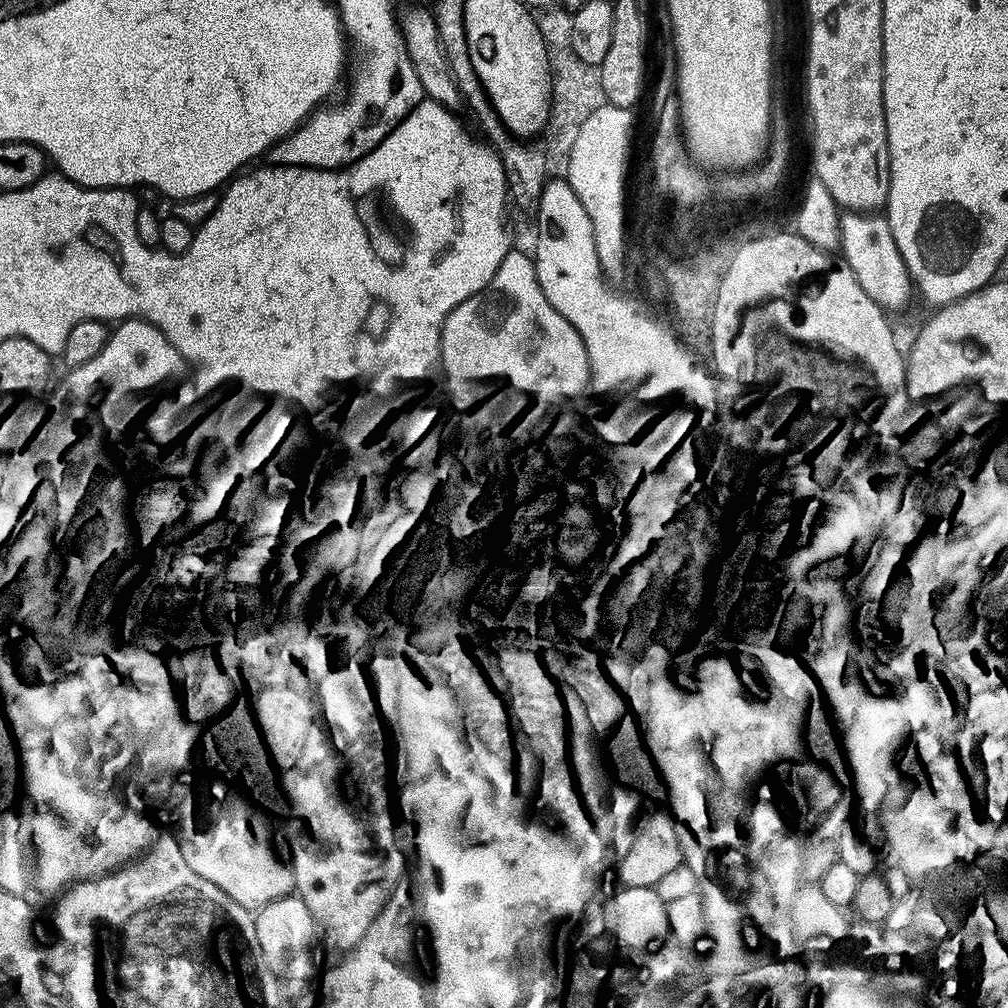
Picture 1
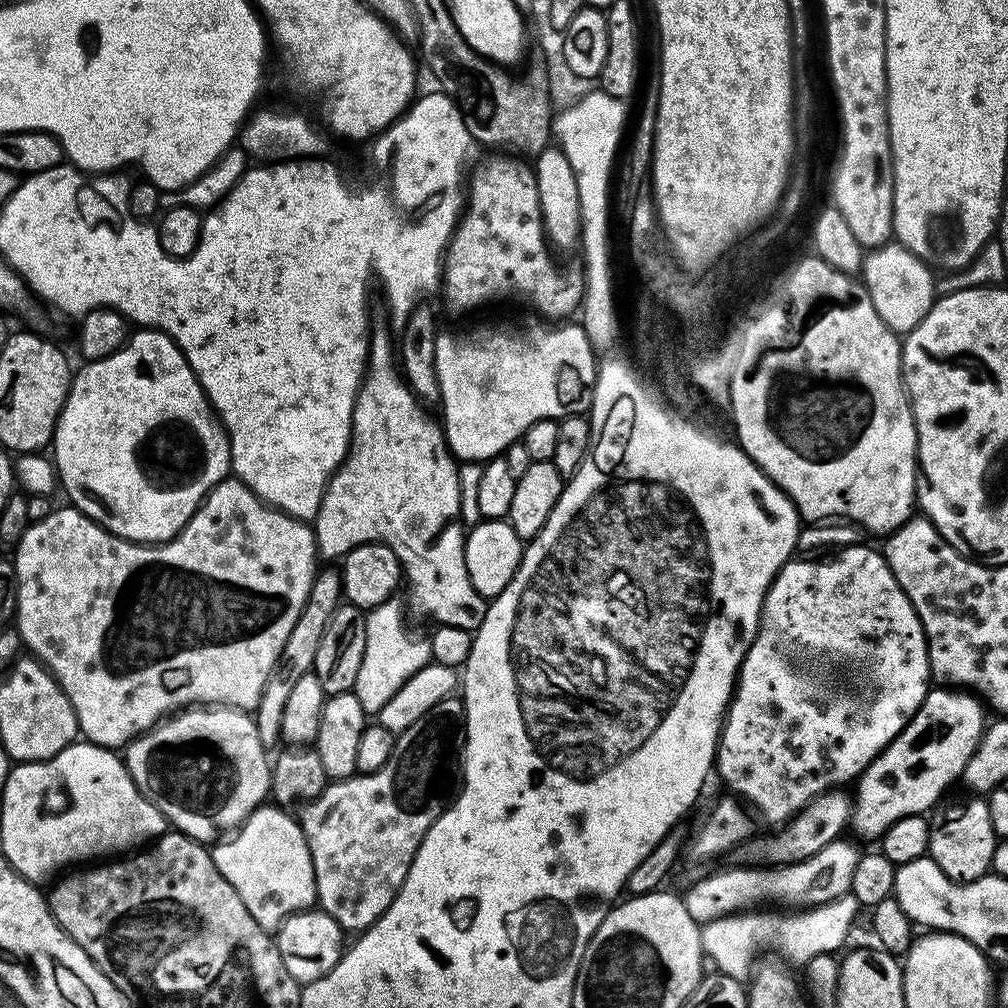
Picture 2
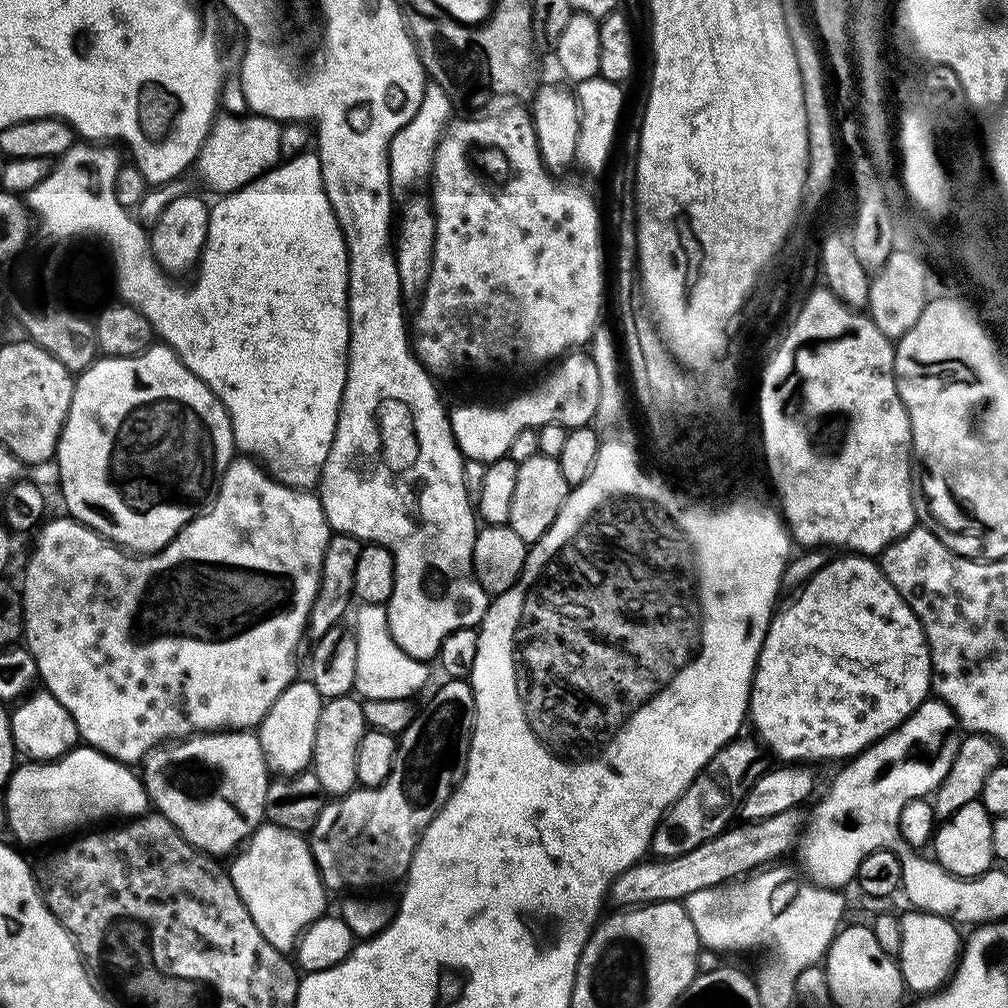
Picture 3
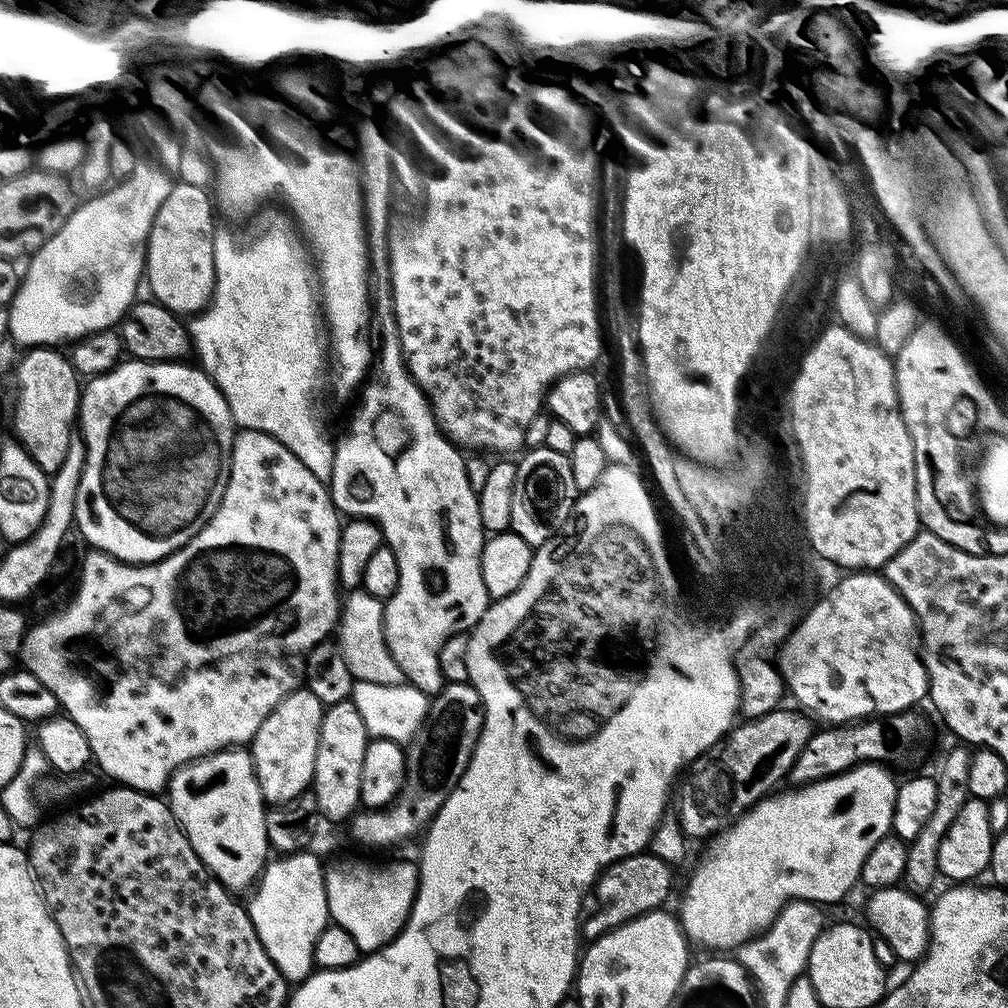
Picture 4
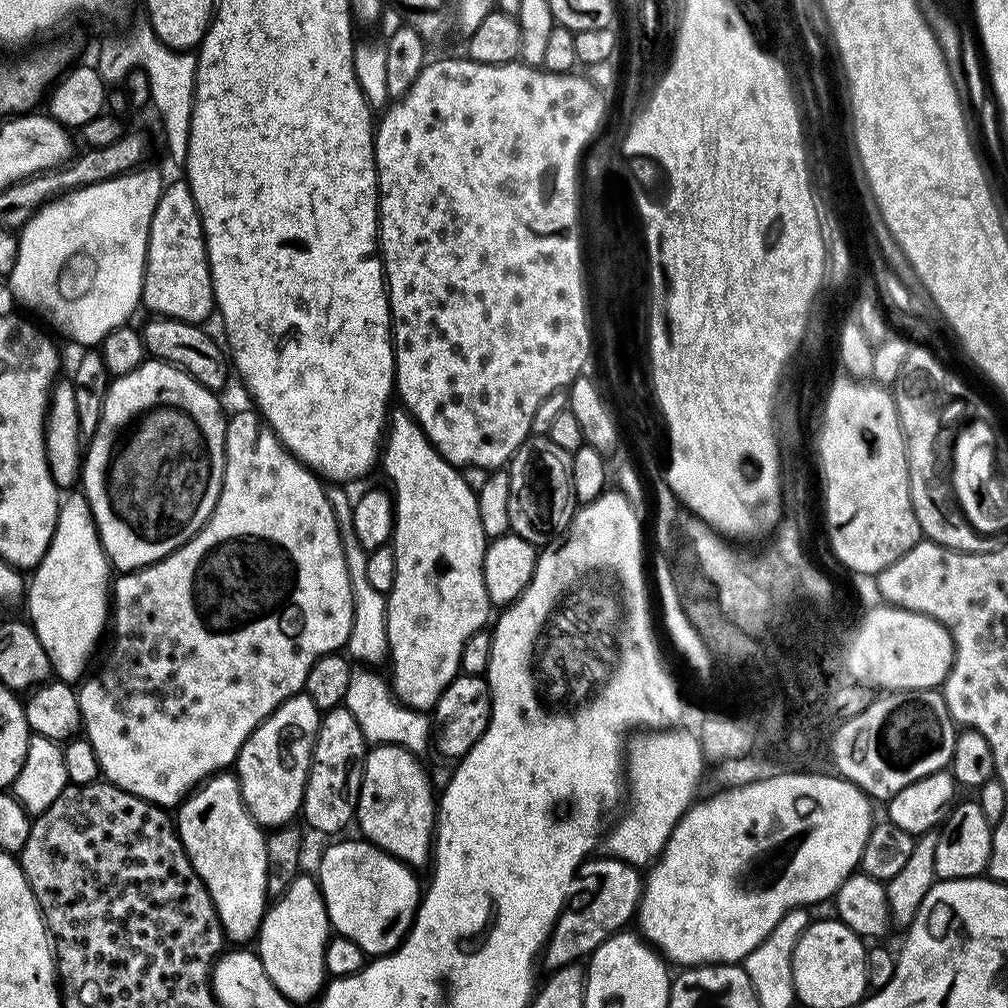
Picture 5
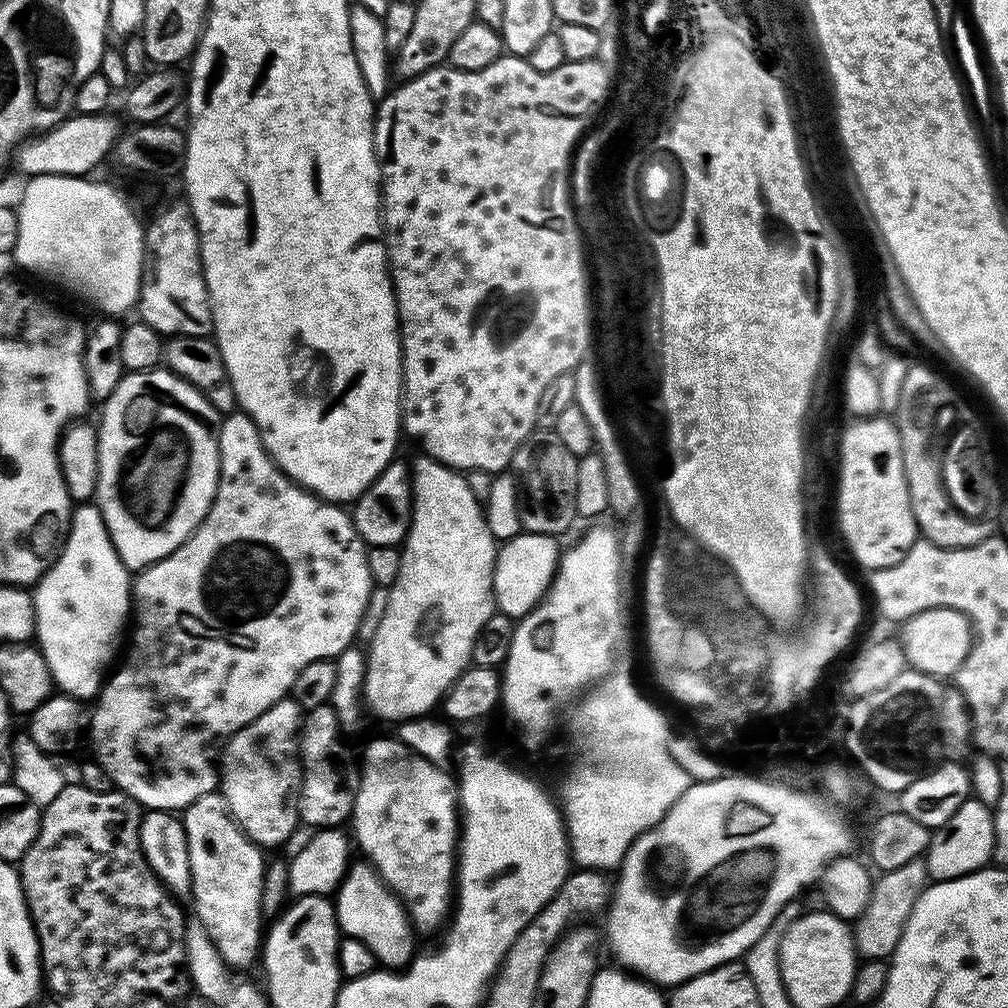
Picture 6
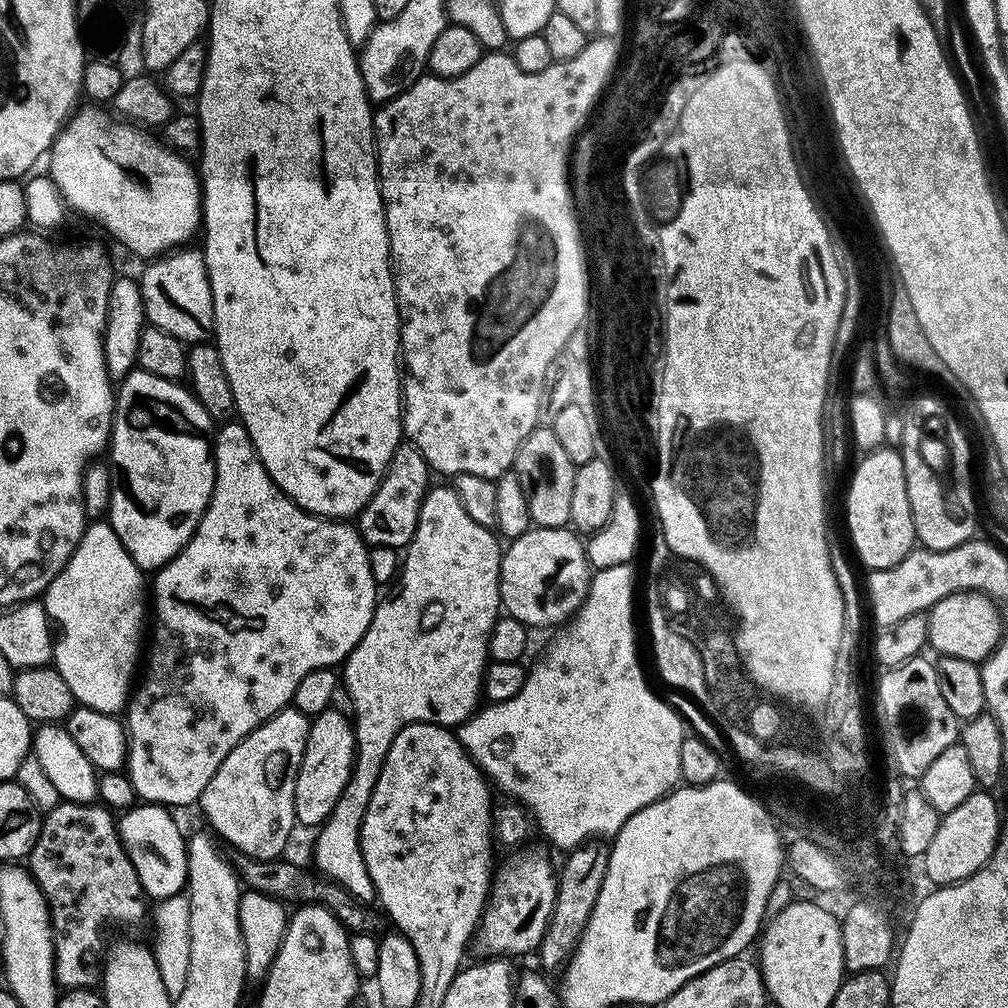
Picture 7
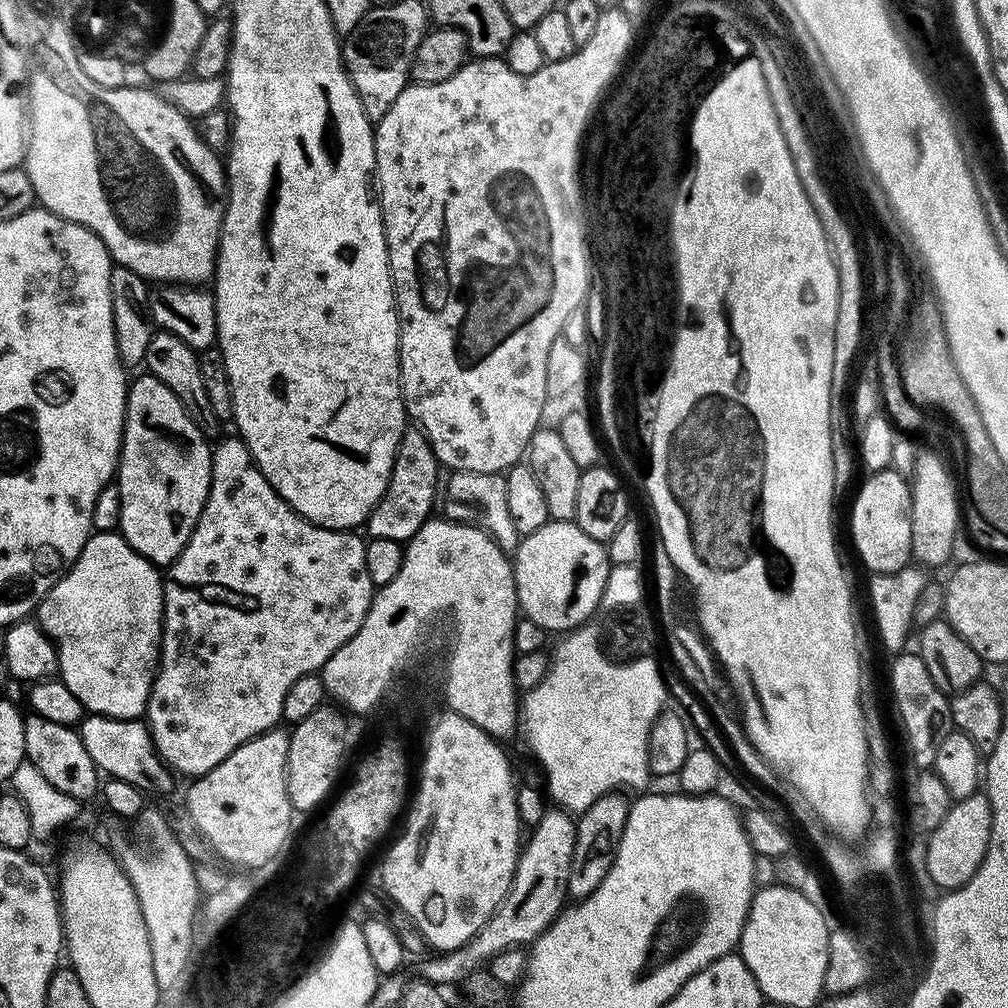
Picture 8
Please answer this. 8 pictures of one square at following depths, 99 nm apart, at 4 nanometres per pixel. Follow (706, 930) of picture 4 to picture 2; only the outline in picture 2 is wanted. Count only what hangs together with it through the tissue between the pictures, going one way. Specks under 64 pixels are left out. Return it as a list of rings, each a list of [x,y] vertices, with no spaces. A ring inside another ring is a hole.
[[[933,687],[907,726],[873,758],[868,769],[860,773],[854,791],[851,831],[880,838],[903,816],[919,816],[934,807],[940,795],[963,777],[966,762],[970,762],[984,736],[983,707],[971,691]]]

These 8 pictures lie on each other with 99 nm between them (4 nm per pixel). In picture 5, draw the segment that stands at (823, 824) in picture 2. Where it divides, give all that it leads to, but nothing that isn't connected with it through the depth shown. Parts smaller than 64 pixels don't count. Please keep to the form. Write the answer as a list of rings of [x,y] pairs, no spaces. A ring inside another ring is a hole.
[[[605,855],[603,859],[589,858],[582,865],[585,873],[596,872],[600,885],[585,904],[580,904],[577,908],[565,907],[560,913],[548,936],[548,942],[542,949],[542,964],[548,970],[564,968],[567,964],[575,964],[591,957],[593,950],[602,946],[602,942],[606,942],[617,932],[627,929],[631,925],[628,923],[631,920],[633,923],[637,915],[640,898],[644,894],[644,876],[641,869],[637,865],[618,860],[615,856]]]

